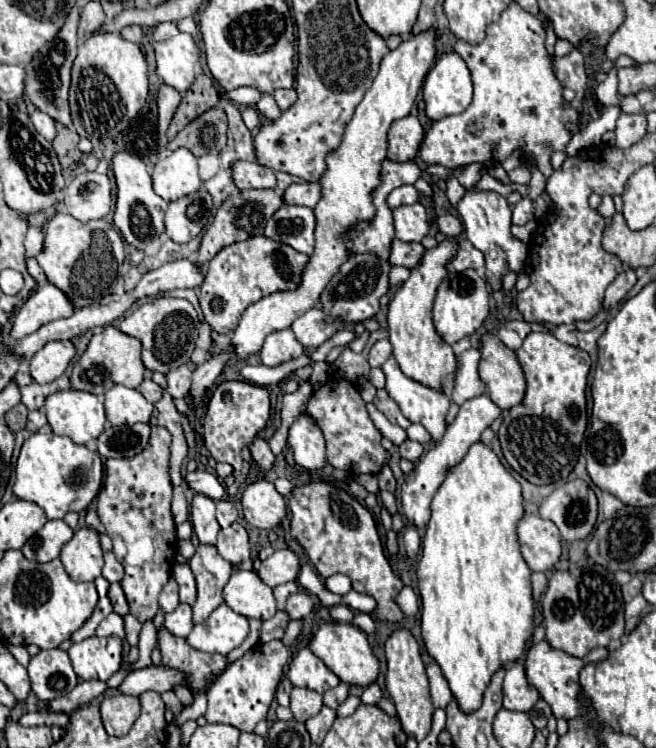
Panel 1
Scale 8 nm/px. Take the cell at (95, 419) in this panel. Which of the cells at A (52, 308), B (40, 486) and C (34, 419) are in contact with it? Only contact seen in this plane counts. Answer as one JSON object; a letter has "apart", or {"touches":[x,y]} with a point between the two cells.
{"A":"apart","B":{"touches":[68,437]},"C":{"touches":[45,416]}}

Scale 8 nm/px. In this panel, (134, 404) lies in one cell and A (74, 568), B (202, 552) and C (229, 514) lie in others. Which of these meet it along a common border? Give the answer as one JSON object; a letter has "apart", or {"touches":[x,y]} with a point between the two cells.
{"A":"apart","B":"apart","C":"apart"}

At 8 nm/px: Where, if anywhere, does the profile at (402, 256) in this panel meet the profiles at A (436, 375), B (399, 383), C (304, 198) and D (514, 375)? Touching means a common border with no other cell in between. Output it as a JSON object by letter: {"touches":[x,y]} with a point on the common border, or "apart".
{"A":{"touches":[420,259]},"B":"apart","C":"apart","D":"apart"}

